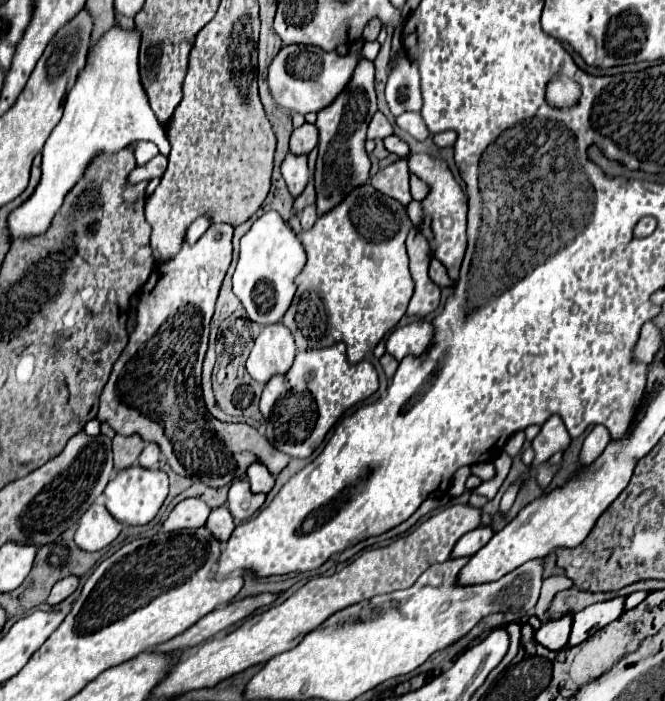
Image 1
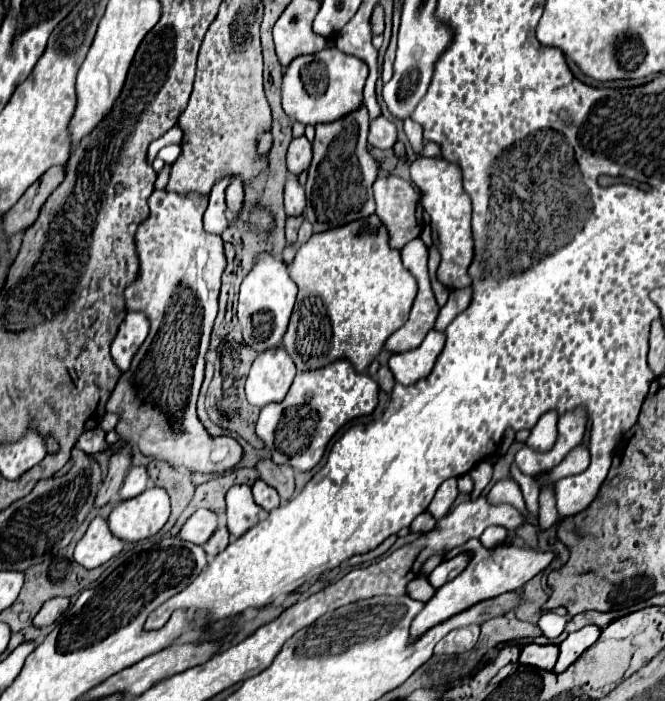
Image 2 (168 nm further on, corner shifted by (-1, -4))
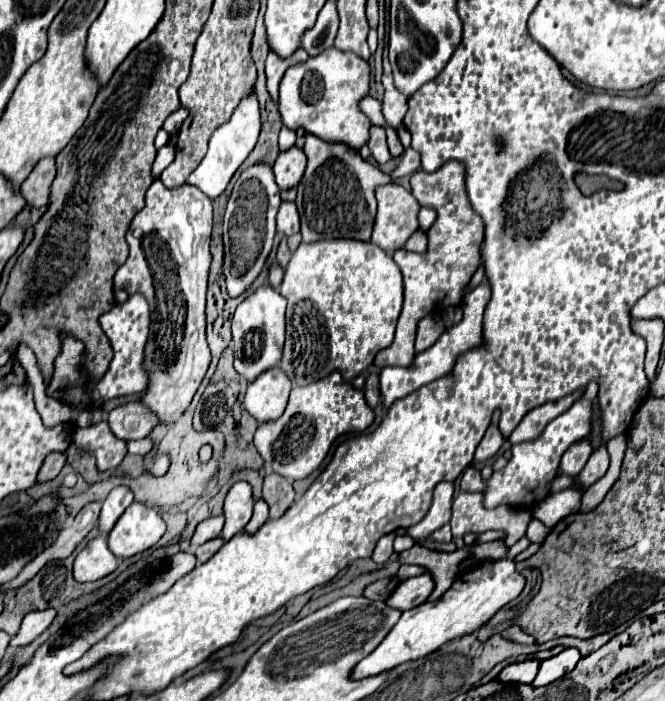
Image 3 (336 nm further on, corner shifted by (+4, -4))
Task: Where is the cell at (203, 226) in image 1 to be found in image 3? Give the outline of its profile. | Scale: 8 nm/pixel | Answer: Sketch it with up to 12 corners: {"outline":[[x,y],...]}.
{"outline":[[255,93],[215,129],[189,175],[209,199],[225,191],[259,137]]}

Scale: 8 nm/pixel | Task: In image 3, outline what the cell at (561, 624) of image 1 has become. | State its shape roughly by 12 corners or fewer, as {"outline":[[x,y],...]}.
{"outline":[[539,659],[509,663],[501,683],[533,683]]}

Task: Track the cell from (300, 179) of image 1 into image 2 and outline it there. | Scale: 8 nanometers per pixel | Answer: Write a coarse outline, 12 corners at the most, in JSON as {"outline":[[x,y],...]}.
{"outline":[[296,177],[286,181],[286,215],[302,215],[304,189]]}

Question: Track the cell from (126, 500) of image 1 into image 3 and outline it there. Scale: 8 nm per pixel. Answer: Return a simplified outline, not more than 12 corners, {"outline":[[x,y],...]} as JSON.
{"outline":[[133,501],[107,535],[117,557],[153,547],[165,533],[159,511]]}

